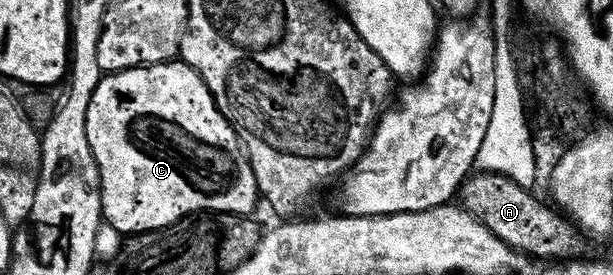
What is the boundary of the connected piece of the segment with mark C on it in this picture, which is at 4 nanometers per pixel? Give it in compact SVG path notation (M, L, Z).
M181 61L169 63L147 63L145 67L130 67L123 71L103 74L99 79L92 97L88 101L86 114L86 133L88 145L92 149L92 157L96 157L100 189L102 190L102 217L105 222L112 224L123 236L133 237L139 233L161 232L172 226L178 219L199 211L223 211L233 215L250 215L253 207L260 203L260 192L256 185L254 170L249 163L233 125L223 117L221 109L214 104L214 98L204 81L190 66Z

